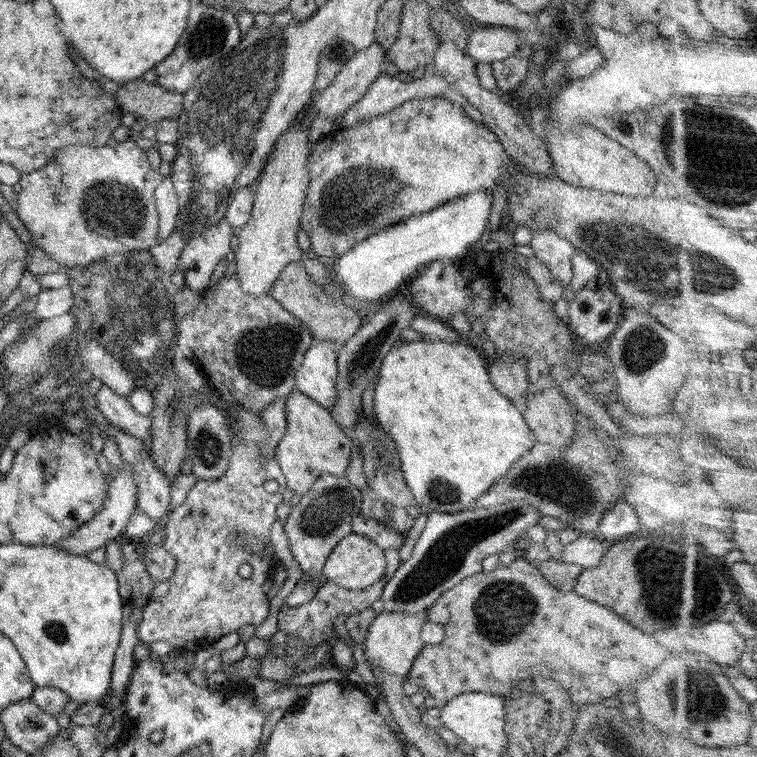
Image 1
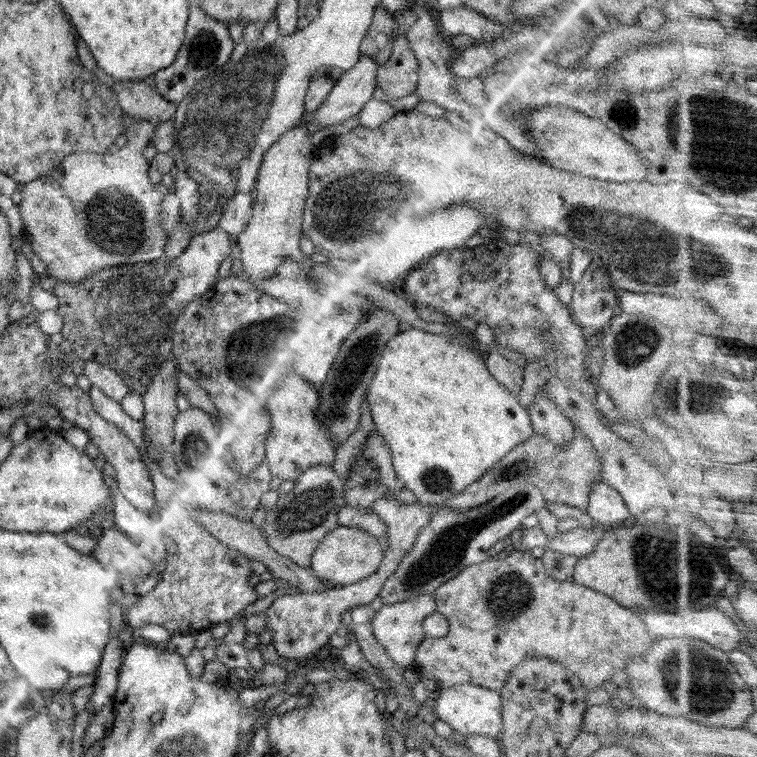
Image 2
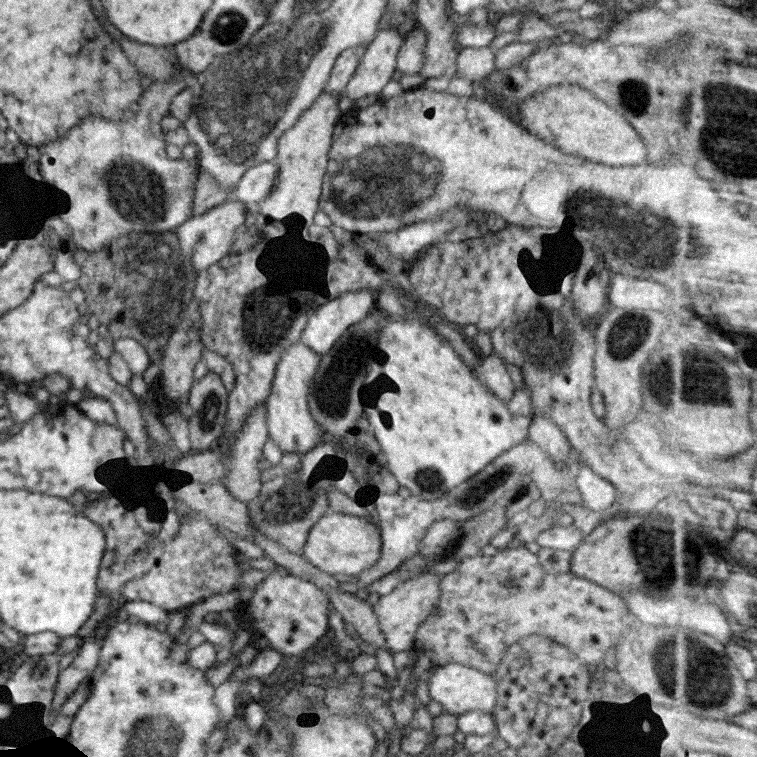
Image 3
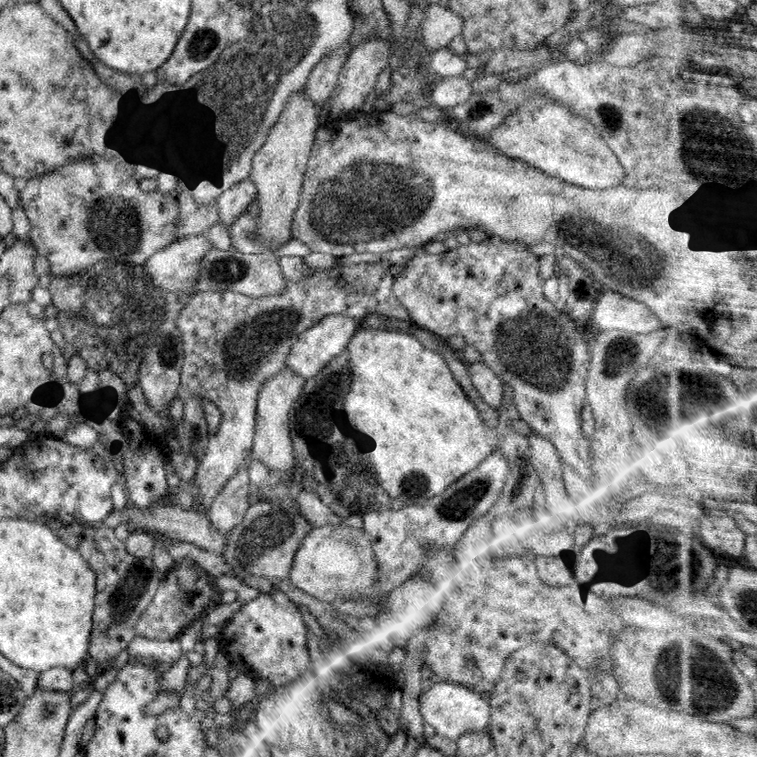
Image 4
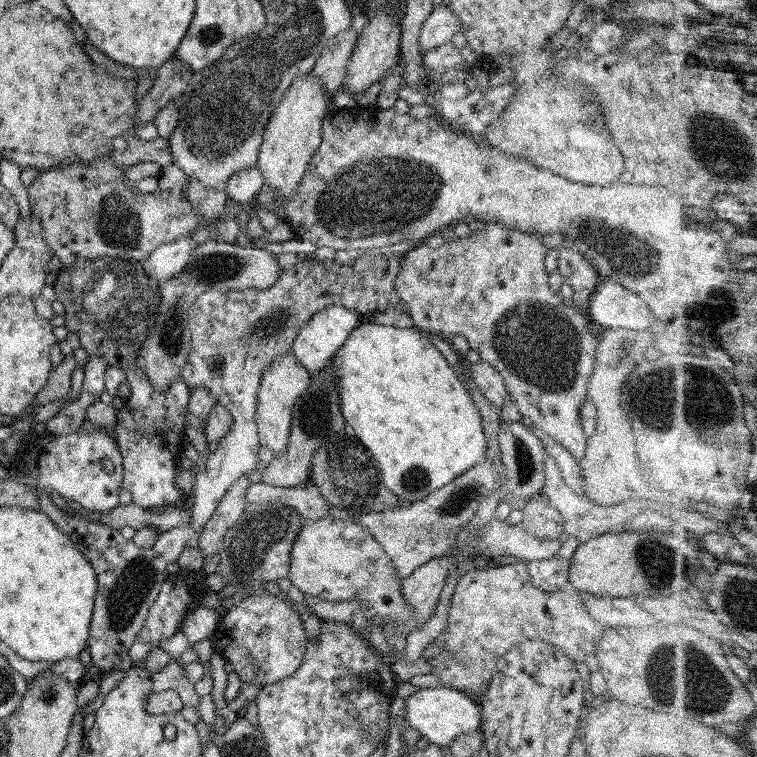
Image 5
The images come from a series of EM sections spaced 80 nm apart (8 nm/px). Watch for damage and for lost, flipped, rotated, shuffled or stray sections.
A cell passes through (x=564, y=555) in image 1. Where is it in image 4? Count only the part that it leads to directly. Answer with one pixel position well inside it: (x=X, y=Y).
(x=544, y=544)

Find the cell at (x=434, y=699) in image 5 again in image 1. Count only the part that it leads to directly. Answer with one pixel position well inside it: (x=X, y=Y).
(x=478, y=719)

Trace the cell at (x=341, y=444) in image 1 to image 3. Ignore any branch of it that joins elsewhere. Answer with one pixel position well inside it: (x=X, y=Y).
(x=290, y=423)

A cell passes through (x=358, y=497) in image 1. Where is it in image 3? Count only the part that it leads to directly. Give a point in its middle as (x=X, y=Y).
(x=286, y=508)

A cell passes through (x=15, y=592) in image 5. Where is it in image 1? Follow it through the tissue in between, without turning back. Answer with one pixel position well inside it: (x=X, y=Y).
(x=63, y=612)

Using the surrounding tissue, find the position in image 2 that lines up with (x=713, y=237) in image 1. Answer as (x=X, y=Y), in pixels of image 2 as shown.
(x=714, y=225)

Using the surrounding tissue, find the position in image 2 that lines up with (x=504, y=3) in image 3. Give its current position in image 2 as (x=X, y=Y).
(x=486, y=32)

